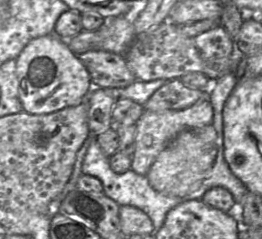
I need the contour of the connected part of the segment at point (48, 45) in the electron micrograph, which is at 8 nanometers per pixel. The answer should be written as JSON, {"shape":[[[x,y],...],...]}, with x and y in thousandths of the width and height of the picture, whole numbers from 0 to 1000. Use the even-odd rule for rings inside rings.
{"shape":[[[179,146],[118,167],[61,243],[73,414],[88,464],[126,481],[195,477],[290,444],[332,414],[355,368],[344,310],[248,167]]]}

